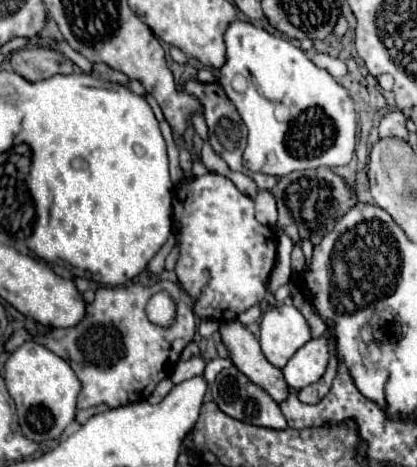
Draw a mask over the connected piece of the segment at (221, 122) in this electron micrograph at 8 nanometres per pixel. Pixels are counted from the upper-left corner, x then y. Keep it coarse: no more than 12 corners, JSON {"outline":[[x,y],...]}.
{"outline":[[186,82],[186,92],[204,106],[214,152],[248,174],[260,190],[274,176],[242,166],[248,130],[218,82]]}

